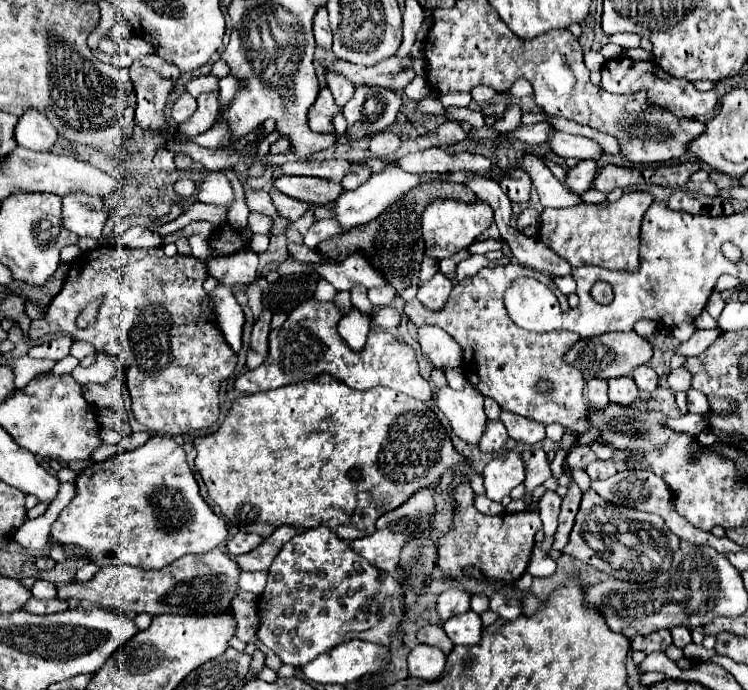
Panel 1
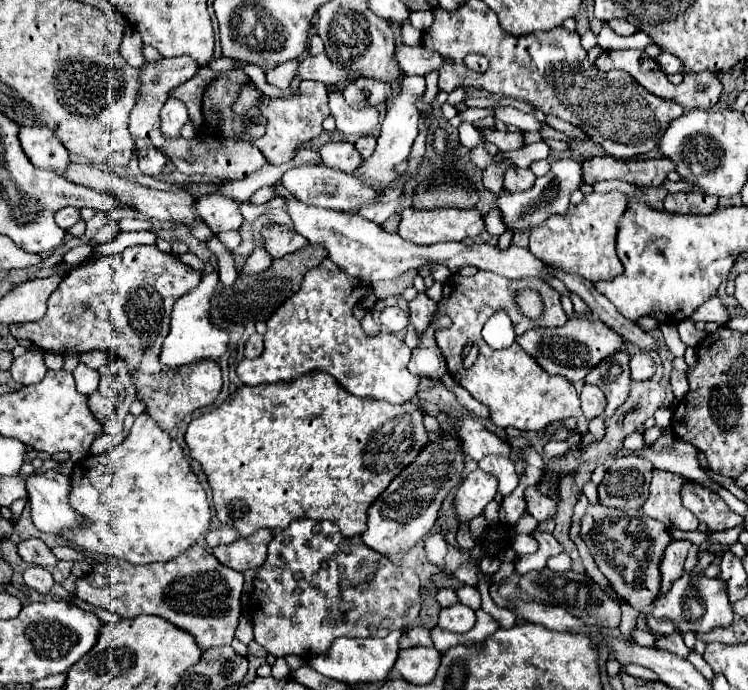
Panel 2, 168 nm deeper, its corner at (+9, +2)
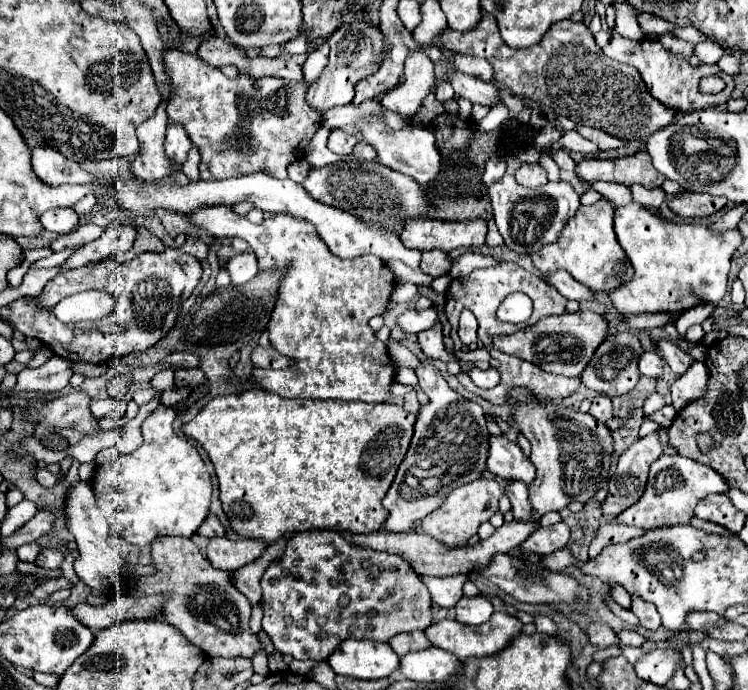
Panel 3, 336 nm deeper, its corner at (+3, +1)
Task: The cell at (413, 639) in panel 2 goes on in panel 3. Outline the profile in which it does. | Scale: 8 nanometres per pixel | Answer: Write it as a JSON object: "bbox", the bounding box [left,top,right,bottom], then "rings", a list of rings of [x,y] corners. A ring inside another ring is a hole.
{"bbox":[390,631,430,657],"rings":[[[410,631],[410,633],[400,633],[390,639],[390,647],[396,651],[398,657],[404,657],[408,651],[420,651],[428,649],[430,641],[426,639],[424,631]]]}

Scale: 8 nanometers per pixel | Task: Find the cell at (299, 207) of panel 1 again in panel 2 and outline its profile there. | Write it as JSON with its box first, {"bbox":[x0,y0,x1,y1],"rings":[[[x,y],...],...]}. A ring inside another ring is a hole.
{"bbox":[250,188,276,204],"rings":[[[260,188],[260,190],[254,192],[254,196],[250,198],[250,202],[252,202],[252,204],[266,204],[266,202],[270,202],[272,198],[276,198],[276,194],[274,194],[272,188]]]}

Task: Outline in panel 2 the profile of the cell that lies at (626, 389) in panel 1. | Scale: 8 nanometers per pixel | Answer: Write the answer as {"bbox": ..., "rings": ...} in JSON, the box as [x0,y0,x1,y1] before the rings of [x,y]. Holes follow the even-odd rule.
{"bbox":[584,352,630,418],"rings":[[[626,352],[612,354],[610,358],[602,360],[594,370],[588,372],[584,378],[590,384],[602,388],[606,396],[606,408],[610,408],[610,418],[618,410],[618,406],[628,398],[630,392],[630,370],[628,370],[630,356]]]}

